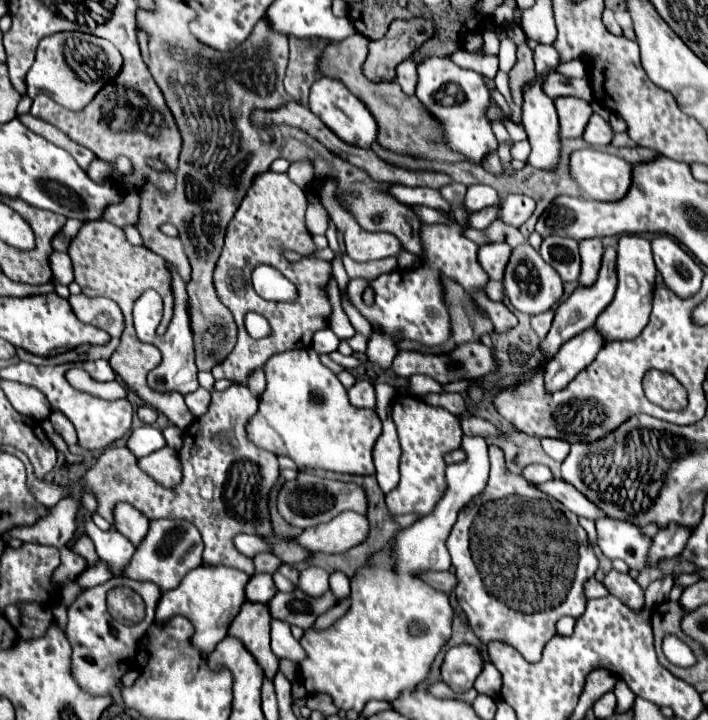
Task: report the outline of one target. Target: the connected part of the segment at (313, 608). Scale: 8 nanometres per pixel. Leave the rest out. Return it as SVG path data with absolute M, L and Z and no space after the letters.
M295 588L289 594L277 592L269 602L269 612L271 612L271 618L277 618L291 626L299 626L307 630L313 626L317 616L325 614L333 604L337 604L337 600L333 598L331 592L327 592L321 598L309 598Z

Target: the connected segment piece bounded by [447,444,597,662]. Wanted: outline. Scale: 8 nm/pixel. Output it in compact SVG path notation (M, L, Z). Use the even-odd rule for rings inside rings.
M495 444L489 446L491 458L491 476L487 488L481 496L473 498L465 508L461 508L457 522L449 534L449 554L459 576L457 584L457 602L465 610L471 630L481 640L481 644L489 644L491 640L501 640L517 648L525 660L537 662L541 660L543 646L549 638L557 634L555 624L561 616L579 618L585 610L585 594L583 584L595 574L597 558L593 554L587 536L577 532L577 520L573 512L569 512L559 500L541 492L521 476L507 470L503 450Z

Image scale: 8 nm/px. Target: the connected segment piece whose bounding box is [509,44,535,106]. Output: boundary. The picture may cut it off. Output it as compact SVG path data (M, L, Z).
M521 44L517 48L517 62L509 72L509 88L513 92L513 102L521 106L521 86L531 80L535 74L533 68L533 52L527 48L527 44Z

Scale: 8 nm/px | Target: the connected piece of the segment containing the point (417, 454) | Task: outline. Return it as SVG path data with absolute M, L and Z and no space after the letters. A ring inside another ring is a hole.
M397 396L391 404L391 416L401 442L399 460L399 486L385 496L391 514L411 514L427 516L435 510L435 504L445 494L445 454L458 449L463 432L459 416L451 414L441 406L429 406L413 396Z

